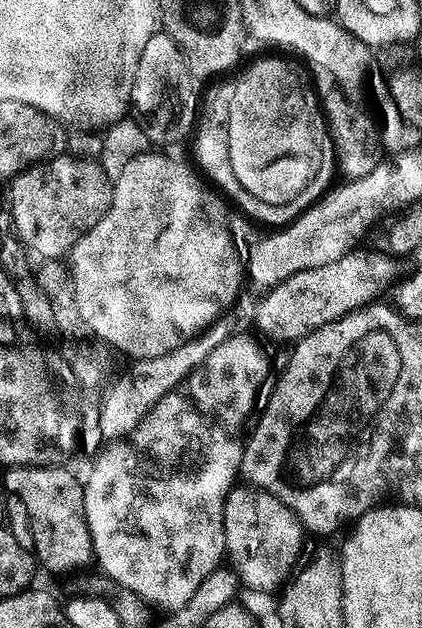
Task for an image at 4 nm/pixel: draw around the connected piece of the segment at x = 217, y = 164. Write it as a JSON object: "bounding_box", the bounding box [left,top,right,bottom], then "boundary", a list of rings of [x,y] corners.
{"bounding_box":[192,88,336,230],"boundary":[[[210,88],[206,93],[204,91],[201,93],[200,107],[196,113],[196,123],[192,129],[195,160],[193,160],[193,163],[196,165],[197,171],[201,173],[205,179],[207,176],[207,178],[235,204],[234,208],[237,209],[241,215],[253,221],[254,224],[258,226],[267,224],[267,229],[270,230],[285,228],[286,225],[291,224],[297,216],[304,214],[313,204],[318,203],[335,183],[336,161],[333,151],[323,151],[322,157],[320,158],[320,166],[316,170],[316,174],[312,174],[312,182],[308,182],[308,186],[304,186],[304,190],[300,190],[300,194],[296,194],[296,198],[292,198],[283,204],[260,202],[260,198],[248,194],[248,190],[244,190],[244,186],[240,186],[240,178],[236,178],[236,170],[232,170],[232,158],[228,158],[228,130],[226,129],[229,109],[230,101],[225,91],[222,93],[217,92],[214,88]]]}

